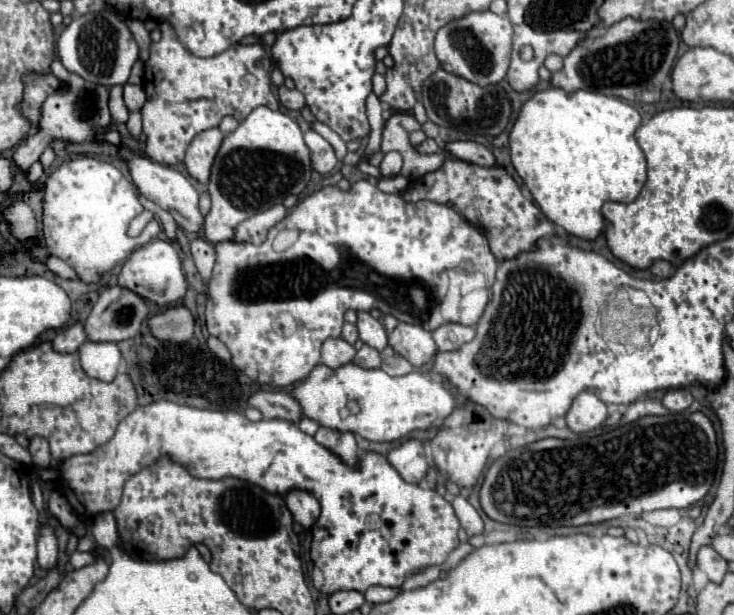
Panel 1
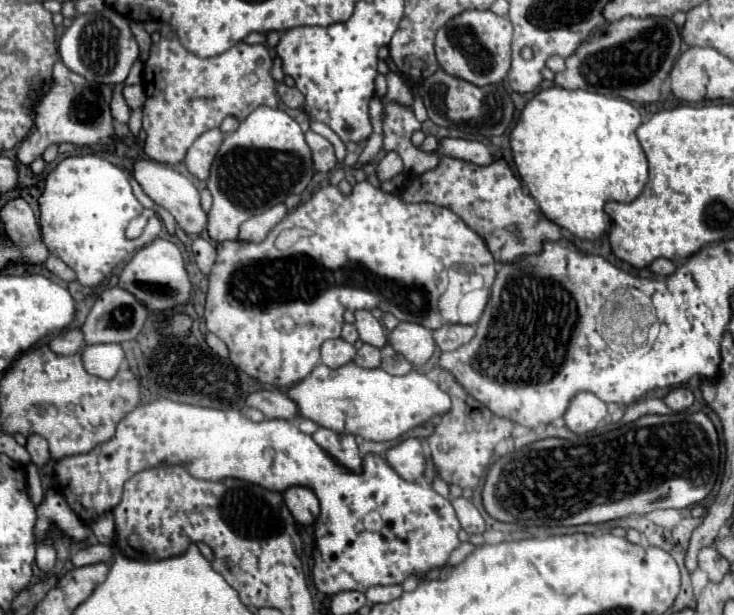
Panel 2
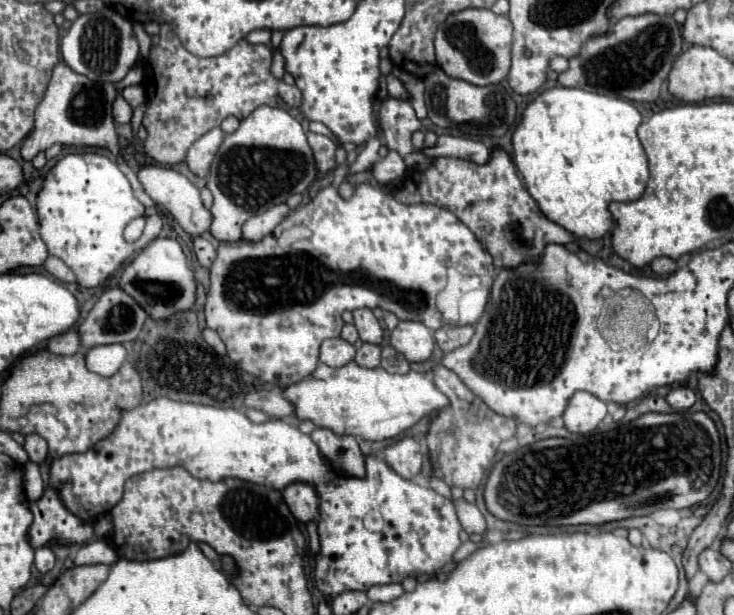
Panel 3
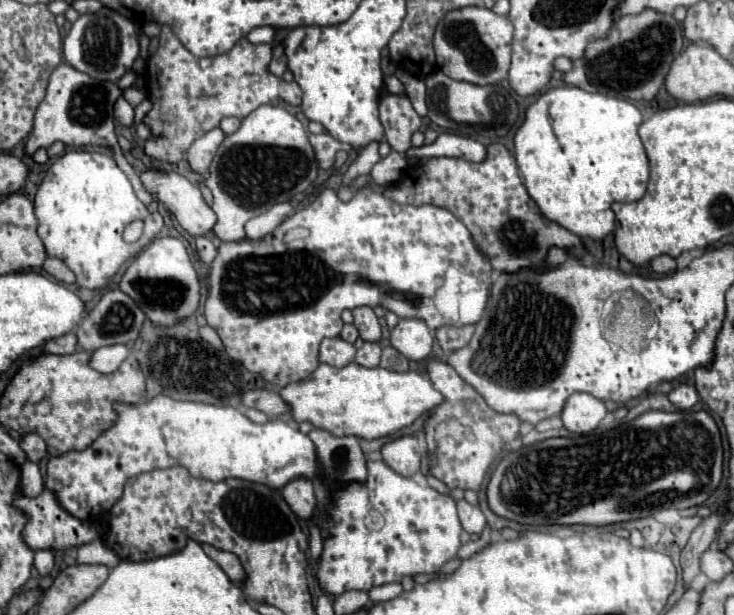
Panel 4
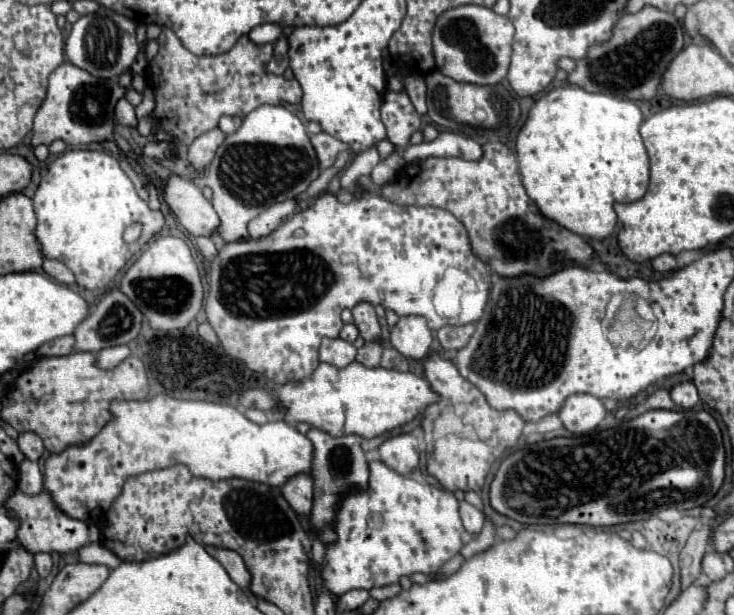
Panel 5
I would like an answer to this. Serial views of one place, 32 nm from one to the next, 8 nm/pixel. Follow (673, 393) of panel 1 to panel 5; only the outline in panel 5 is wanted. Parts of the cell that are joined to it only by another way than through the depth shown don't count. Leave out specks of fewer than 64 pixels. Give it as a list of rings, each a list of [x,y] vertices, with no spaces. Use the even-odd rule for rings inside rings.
[[[680,382],[672,388],[672,400],[680,408],[692,408],[700,400],[700,396],[698,396],[698,390],[692,382]]]

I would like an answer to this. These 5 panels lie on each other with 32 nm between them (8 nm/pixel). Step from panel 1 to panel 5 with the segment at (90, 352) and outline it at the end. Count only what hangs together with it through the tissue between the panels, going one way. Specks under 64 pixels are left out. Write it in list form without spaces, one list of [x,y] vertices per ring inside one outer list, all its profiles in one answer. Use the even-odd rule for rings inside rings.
[[[112,346],[112,348],[104,348],[98,354],[98,366],[100,368],[114,368],[116,364],[120,364],[124,358],[130,356],[130,348],[128,346]]]

